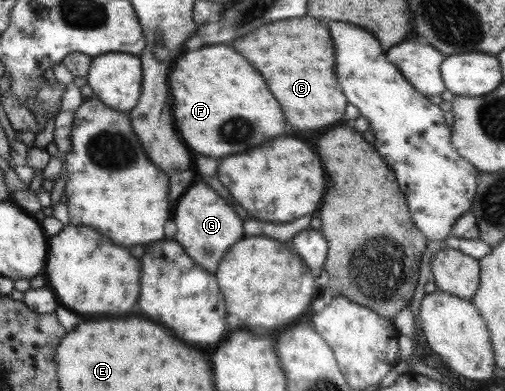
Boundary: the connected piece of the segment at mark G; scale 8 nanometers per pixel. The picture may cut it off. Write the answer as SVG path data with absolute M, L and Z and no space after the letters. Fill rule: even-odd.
M206 184L191 185L177 202L174 208L173 221L176 224L176 232L173 240L182 247L182 250L197 266L208 272L216 272L216 266L226 254L226 250L244 236L242 220Z

